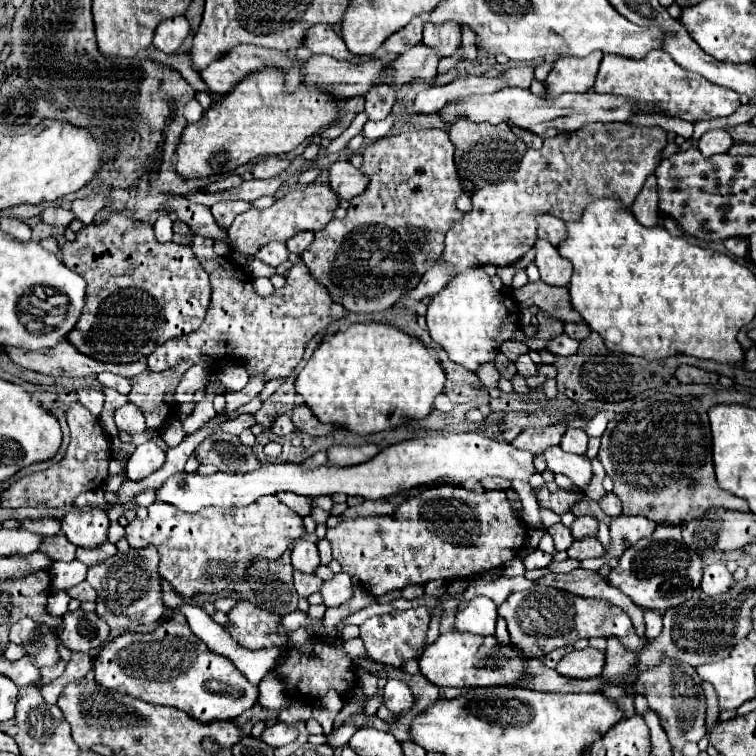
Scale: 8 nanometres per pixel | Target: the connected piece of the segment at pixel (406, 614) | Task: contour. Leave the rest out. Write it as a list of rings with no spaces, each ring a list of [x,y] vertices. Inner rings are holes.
[[[418,605],[416,609],[408,611],[394,609],[390,613],[366,619],[360,625],[360,639],[364,641],[370,659],[394,669],[402,669],[404,663],[408,663],[410,659],[420,659],[422,651],[426,649],[428,623],[430,623],[430,609],[426,605]]]

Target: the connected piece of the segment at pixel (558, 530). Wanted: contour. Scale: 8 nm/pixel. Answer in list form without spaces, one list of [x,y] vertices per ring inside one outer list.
[[[556,523],[556,525],[552,525],[552,527],[548,527],[548,533],[552,535],[552,539],[554,539],[554,545],[556,545],[556,551],[562,551],[562,549],[568,549],[570,545],[572,545],[572,533],[570,533],[570,529],[566,527],[566,525],[562,525],[562,523]]]

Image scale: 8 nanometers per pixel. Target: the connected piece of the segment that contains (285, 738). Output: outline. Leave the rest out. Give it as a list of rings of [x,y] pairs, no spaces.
[[[276,723],[276,725],[266,727],[262,731],[262,741],[268,743],[270,747],[280,747],[280,745],[296,741],[296,731],[294,731],[294,727],[288,727],[284,723]]]

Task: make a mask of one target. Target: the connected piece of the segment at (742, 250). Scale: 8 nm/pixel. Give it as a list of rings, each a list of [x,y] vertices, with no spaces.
[[[732,237],[732,239],[726,239],[724,241],[726,249],[736,255],[736,257],[746,257],[748,255],[748,241],[744,237]]]

